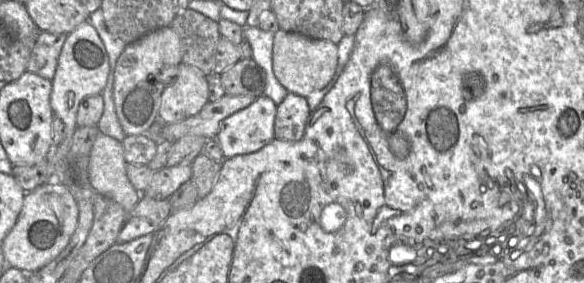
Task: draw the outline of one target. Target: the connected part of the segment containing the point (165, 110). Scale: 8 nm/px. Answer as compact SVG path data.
M180 63L176 80L162 91L159 120L171 124L197 114L209 101L207 78L197 67Z

